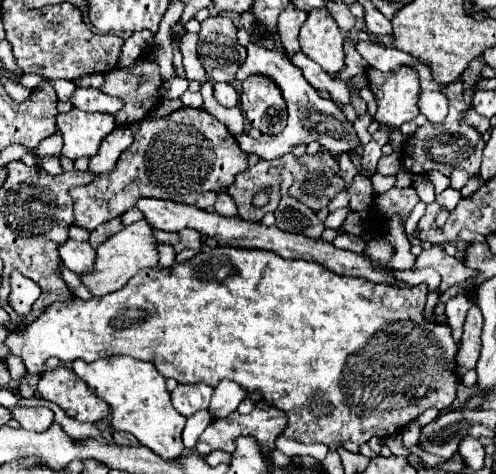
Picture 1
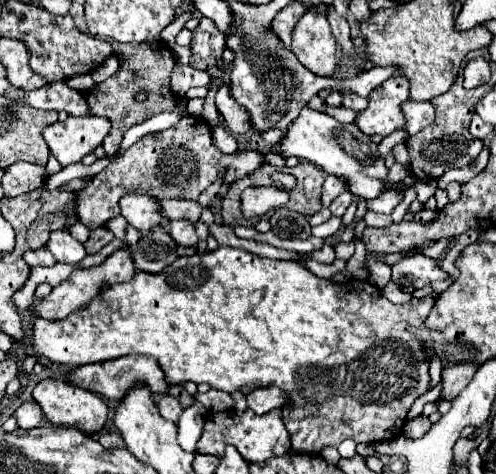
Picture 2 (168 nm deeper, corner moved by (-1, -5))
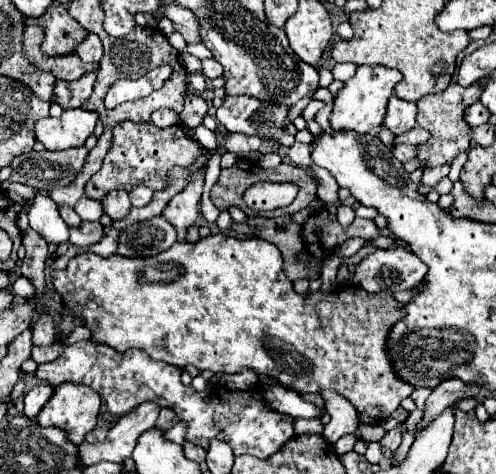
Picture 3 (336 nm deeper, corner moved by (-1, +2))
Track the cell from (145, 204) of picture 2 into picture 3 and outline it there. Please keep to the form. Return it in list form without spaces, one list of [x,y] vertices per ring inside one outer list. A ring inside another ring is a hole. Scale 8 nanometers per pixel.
[[[127,191],[107,193],[101,203],[103,203],[105,213],[107,213],[109,217],[113,217],[115,221],[125,219],[125,217],[129,215],[129,211],[131,211],[131,203],[129,203],[129,193],[127,193]]]

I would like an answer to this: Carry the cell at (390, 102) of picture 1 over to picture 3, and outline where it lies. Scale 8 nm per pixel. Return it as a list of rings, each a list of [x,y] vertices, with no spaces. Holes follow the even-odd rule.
[[[361,65],[357,69],[357,73],[345,83],[345,87],[335,95],[333,117],[329,119],[331,127],[335,131],[353,129],[359,133],[369,133],[369,131],[381,127],[381,121],[385,119],[385,111],[387,111],[387,101],[395,93],[395,85],[401,79],[403,79],[403,75],[397,69]]]

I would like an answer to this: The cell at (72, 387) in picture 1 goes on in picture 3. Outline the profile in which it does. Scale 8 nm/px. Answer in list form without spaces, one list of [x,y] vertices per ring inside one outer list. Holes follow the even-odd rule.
[[[61,383],[53,387],[51,399],[37,415],[39,425],[57,425],[69,433],[73,443],[83,443],[85,435],[95,429],[101,409],[101,397],[87,385]]]

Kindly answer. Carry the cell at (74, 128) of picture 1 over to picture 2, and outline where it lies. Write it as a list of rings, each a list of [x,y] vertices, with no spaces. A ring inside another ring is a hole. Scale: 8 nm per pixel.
[[[69,116],[65,122],[55,122],[51,126],[45,126],[43,138],[51,154],[59,160],[59,164],[69,166],[69,164],[81,162],[83,156],[91,154],[95,146],[103,142],[109,130],[111,130],[111,124],[105,118]]]

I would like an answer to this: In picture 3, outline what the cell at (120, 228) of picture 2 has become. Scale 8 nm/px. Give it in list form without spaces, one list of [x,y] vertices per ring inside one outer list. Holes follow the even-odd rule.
[[[87,197],[81,199],[81,203],[75,205],[75,211],[83,221],[101,221],[101,217],[105,215],[101,201],[91,201]]]

